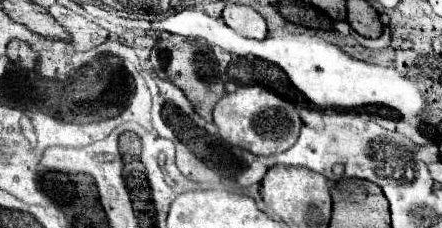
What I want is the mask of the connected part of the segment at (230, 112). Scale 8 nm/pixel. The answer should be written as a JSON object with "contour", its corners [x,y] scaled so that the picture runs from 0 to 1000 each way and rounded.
{"contour":[[[545,373],[532,408],[509,408],[482,478],[482,539],[491,548],[500,610],[577,680],[622,680],[649,662],[667,636],[686,548],[672,478],[654,443],[586,373]]]}

